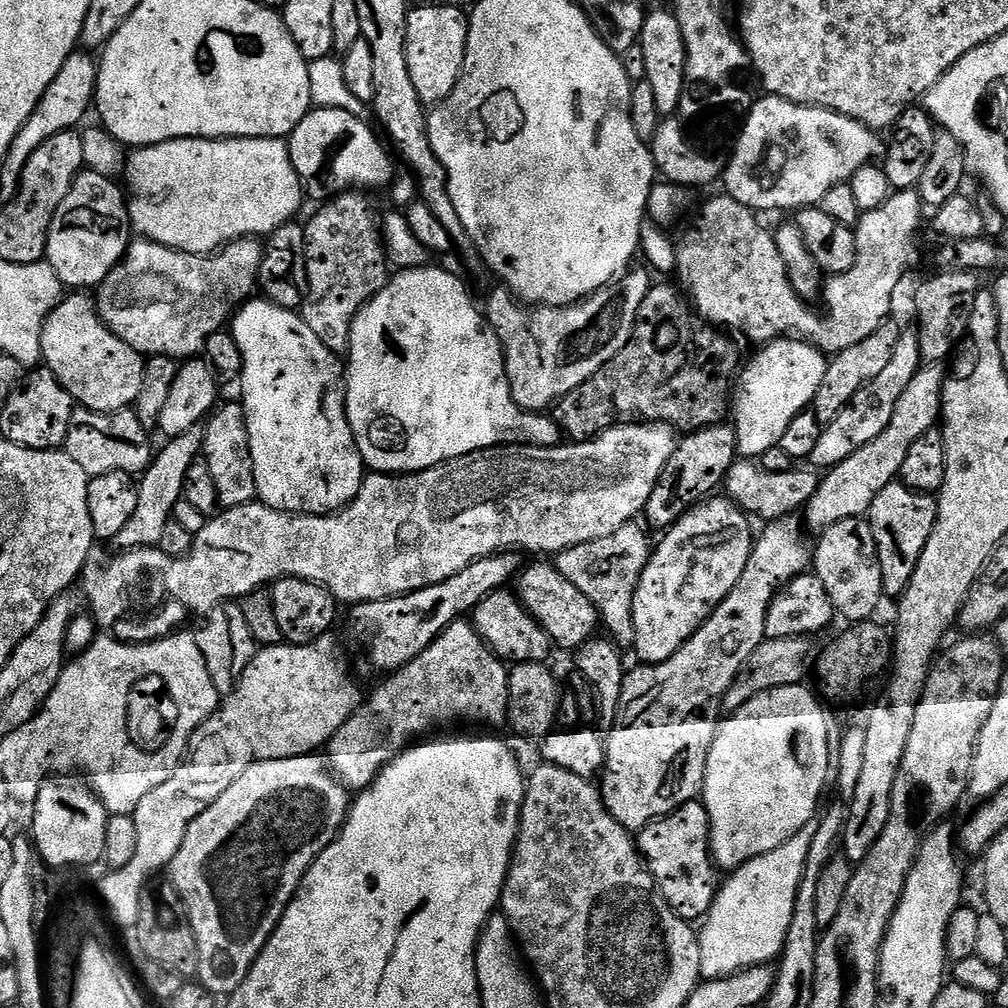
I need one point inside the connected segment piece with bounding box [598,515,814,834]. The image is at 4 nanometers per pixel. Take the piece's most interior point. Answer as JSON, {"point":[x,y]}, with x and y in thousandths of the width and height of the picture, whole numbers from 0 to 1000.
{"point":[653,743]}

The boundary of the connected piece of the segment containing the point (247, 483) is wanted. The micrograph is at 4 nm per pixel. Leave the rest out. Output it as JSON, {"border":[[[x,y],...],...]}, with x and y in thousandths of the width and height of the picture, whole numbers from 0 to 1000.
{"border":[[[219,400],[205,414],[204,420],[201,422],[202,447],[200,454],[204,458],[204,462],[208,462],[208,470],[212,473],[212,483],[216,485],[216,498],[218,504],[222,506],[244,502],[255,495],[244,411],[241,400],[233,400]]]}

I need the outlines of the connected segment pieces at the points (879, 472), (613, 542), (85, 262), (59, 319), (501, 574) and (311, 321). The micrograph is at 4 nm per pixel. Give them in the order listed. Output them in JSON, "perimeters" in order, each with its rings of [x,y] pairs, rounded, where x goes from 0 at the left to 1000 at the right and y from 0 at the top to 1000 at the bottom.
{"perimeters":[[[[917,361],[907,371],[903,383],[891,395],[891,404],[883,414],[883,423],[867,435],[867,438],[859,438],[855,446],[843,450],[839,458],[831,458],[831,462],[820,465],[819,471],[814,475],[808,494],[804,494],[802,503],[797,507],[797,515],[802,515],[801,523],[807,524],[810,530],[819,527],[827,518],[835,518],[839,514],[860,513],[863,502],[879,482],[890,479],[895,458],[899,455],[899,446],[919,431],[919,427],[930,424],[934,416],[933,404],[937,390],[938,366],[933,361]]],[[[631,518],[618,520],[616,524],[609,526],[609,530],[601,530],[601,534],[589,534],[589,538],[577,538],[573,542],[553,548],[550,552],[550,563],[556,566],[558,573],[562,573],[562,577],[569,577],[569,581],[573,581],[573,585],[577,585],[581,593],[585,593],[585,597],[591,603],[594,618],[598,622],[599,619],[603,622],[602,630],[619,645],[626,644],[631,638],[627,616],[629,585],[633,585],[637,565],[643,561],[645,551],[645,539],[643,540],[642,532],[644,529],[638,523],[635,525],[633,521],[634,519]]],[[[84,169],[80,171],[69,192],[62,196],[62,204],[58,204],[58,212],[54,212],[54,220],[50,224],[50,232],[46,240],[44,253],[46,261],[54,264],[54,272],[63,281],[67,288],[94,287],[109,271],[119,263],[127,252],[127,244],[132,237],[131,219],[127,217],[127,199],[122,186],[115,184],[116,180],[109,175]]],[[[64,293],[46,315],[40,336],[43,360],[54,371],[54,375],[58,375],[60,382],[71,392],[72,398],[78,404],[88,405],[90,409],[122,409],[130,406],[141,387],[144,354],[133,347],[133,343],[125,343],[125,339],[121,339],[117,331],[110,329],[95,313],[92,299],[83,294],[86,293]]],[[[512,546],[491,548],[488,552],[466,558],[462,565],[454,565],[454,569],[442,573],[442,577],[411,585],[402,591],[352,600],[348,604],[349,625],[363,635],[366,657],[381,667],[377,669],[388,669],[415,653],[415,649],[419,649],[419,645],[423,645],[442,621],[461,614],[487,587],[503,584],[504,578],[507,575],[509,578],[518,566],[516,552]]],[[[353,188],[339,190],[318,201],[306,222],[301,223],[306,291],[300,303],[300,313],[304,323],[315,331],[319,343],[334,351],[344,350],[351,315],[385,283],[387,277],[387,263],[377,232],[375,214],[369,211],[369,202],[361,194],[364,193]]]]}

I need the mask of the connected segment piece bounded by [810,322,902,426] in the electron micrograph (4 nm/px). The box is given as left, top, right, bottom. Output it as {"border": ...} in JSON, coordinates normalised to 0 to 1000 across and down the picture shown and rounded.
{"border":[[[879,319],[871,323],[871,327],[863,331],[863,335],[851,339],[851,343],[843,343],[843,347],[828,350],[821,357],[819,371],[815,371],[815,383],[812,383],[812,391],[808,391],[804,402],[804,407],[810,412],[814,423],[827,419],[827,415],[831,415],[831,411],[835,411],[835,407],[841,405],[843,395],[847,395],[847,391],[855,387],[860,377],[868,375],[883,359],[883,351],[895,328],[894,322],[885,320]]]}

